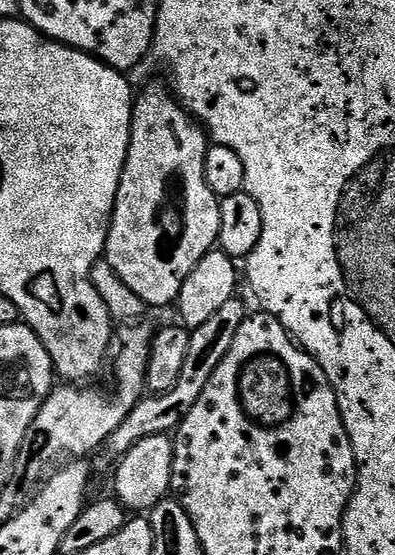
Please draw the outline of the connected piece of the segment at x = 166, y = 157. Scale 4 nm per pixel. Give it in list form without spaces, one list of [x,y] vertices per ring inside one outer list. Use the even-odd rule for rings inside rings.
[[[155,85],[136,96],[131,110],[131,138],[121,183],[111,216],[111,230],[107,233],[105,260],[121,275],[144,306],[171,305],[179,299],[179,292],[193,267],[201,263],[205,254],[216,248],[221,227],[220,198],[216,197],[205,179],[205,155],[209,137],[199,121],[191,116],[170,92]]]

